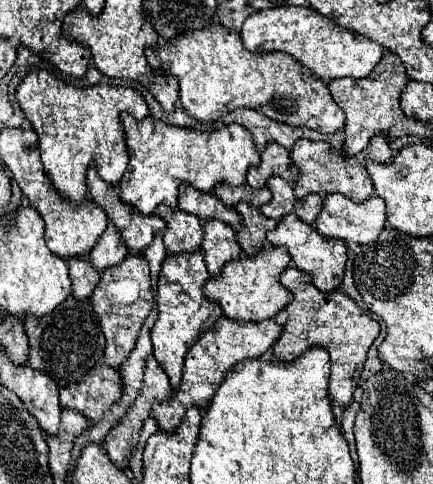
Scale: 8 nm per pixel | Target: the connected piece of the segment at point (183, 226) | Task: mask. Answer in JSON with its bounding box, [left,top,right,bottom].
[154,206,202,254]

